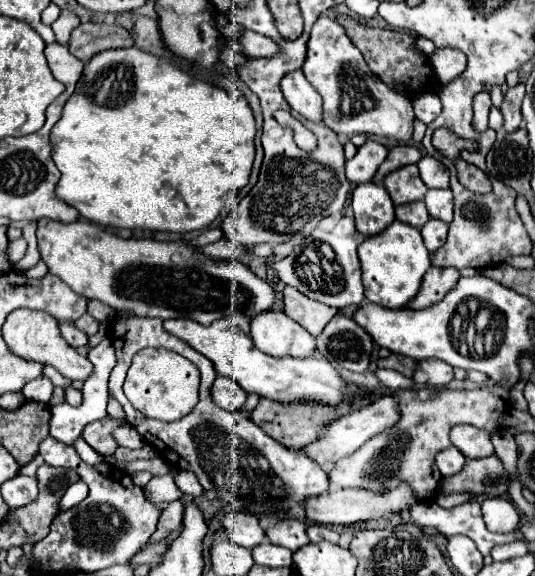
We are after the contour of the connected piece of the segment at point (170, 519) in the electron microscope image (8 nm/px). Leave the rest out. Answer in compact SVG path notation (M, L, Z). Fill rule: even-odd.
M174 500L170 504L166 504L164 512L162 512L162 518L158 522L158 530L154 532L152 540L150 542L156 542L156 540L162 540L166 538L172 530L178 530L178 526L182 524L182 516L184 516L184 502L182 500Z

